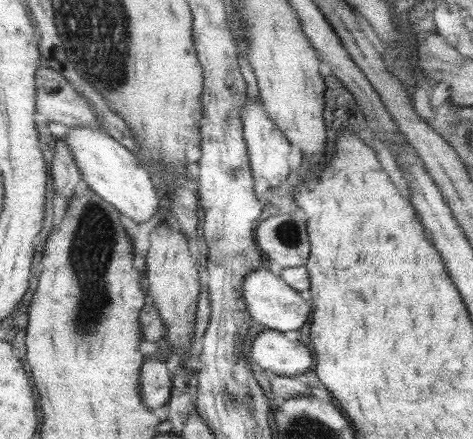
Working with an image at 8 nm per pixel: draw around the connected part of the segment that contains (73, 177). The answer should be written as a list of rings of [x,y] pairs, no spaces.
[[[63,136],[55,139],[49,171],[54,196],[62,196],[66,204],[69,203],[71,197],[75,197],[75,186],[81,182],[81,173],[69,154]]]

